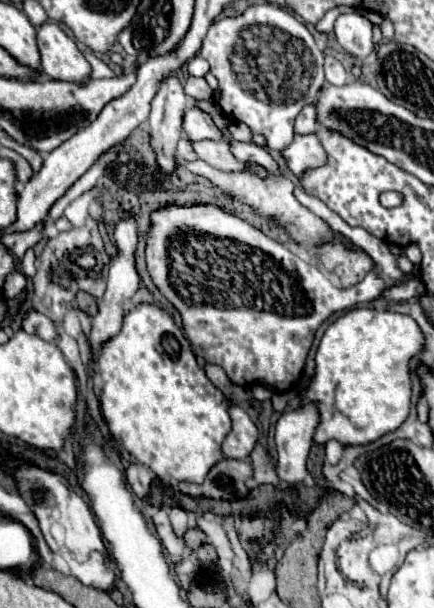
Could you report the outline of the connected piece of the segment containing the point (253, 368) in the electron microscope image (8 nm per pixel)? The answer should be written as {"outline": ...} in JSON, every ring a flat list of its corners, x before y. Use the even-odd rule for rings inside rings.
{"outline":[[212,204,196,206,168,206,152,214,152,228,146,246,148,272,160,292,176,306,182,316,186,338,190,340,196,356,202,356,210,364,218,364,226,370,230,380,238,386,264,384,274,392,286,392,300,378,306,356,310,352,314,332,332,314,350,310,356,304,376,300,388,282,380,280,376,272,370,272,360,284,352,288,330,286,328,278,310,262,300,260,280,242,264,236,248,222,234,214,222,212],[220,280,220,284,204,284]]}

